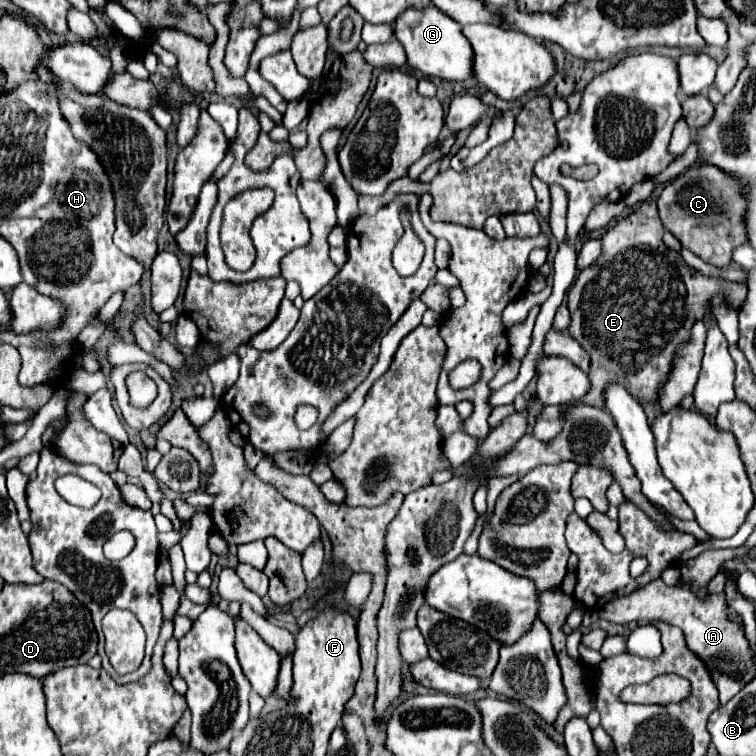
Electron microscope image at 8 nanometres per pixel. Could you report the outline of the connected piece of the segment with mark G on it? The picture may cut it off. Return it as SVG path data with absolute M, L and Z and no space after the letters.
M430 3L426 11L402 11L394 21L394 37L406 51L406 63L426 77L440 77L440 79L470 79L472 77L472 47L468 39L462 35L462 27L452 21L448 15L438 11Z

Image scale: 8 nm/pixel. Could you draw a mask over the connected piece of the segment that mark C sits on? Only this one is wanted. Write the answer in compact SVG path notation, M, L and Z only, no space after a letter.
M692 167L674 181L670 181L658 197L658 215L666 231L698 255L702 261L714 267L726 267L732 261L732 249L746 243L746 229L742 225L742 213L746 201L738 195L740 183L730 179L716 167Z

